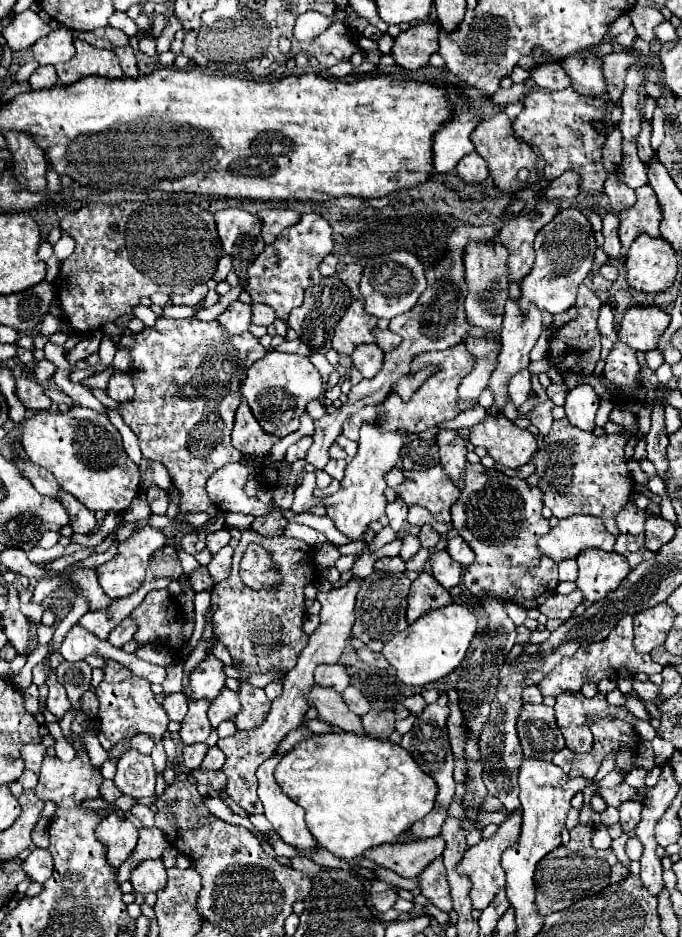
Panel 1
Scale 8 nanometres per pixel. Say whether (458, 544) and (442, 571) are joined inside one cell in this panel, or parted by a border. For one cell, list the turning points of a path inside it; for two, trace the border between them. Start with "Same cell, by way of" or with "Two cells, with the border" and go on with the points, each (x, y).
Two cells, with the border (444, 548), (448, 551), (448, 554), (450, 554), (450, 556), (463, 567)

